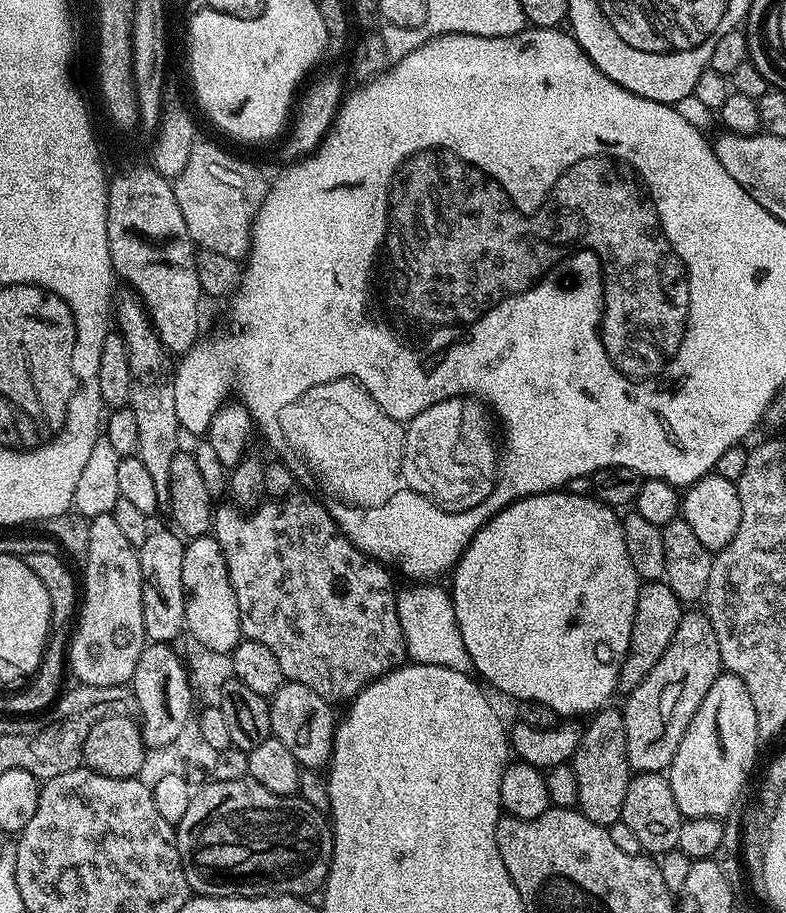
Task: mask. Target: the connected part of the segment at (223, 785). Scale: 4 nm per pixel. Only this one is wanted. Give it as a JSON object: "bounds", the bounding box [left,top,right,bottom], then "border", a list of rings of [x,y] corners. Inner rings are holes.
{"bounds":[174,778,332,897],"border":[[[245,778],[234,782],[218,782],[212,780],[205,788],[197,787],[192,793],[190,807],[186,809],[186,815],[182,822],[174,825],[176,841],[178,842],[178,854],[182,862],[182,870],[188,879],[189,889],[198,896],[299,896],[307,897],[307,892],[312,892],[321,887],[328,878],[328,867],[332,864],[332,830],[330,820],[323,812],[319,812],[310,802],[306,802],[300,795],[279,796],[270,794],[266,786],[262,786],[256,780]]]}

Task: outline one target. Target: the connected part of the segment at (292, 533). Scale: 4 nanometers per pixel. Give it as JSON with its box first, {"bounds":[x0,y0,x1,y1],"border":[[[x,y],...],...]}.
{"bounds":[214,494,405,702],"border":[[[291,494],[284,499],[269,499],[261,503],[260,507],[249,515],[252,516],[249,520],[243,515],[247,516],[235,503],[229,502],[221,508],[219,505],[214,512],[214,535],[224,551],[230,582],[234,586],[243,639],[262,642],[262,646],[270,646],[271,652],[278,657],[278,663],[282,666],[285,681],[293,680],[302,686],[310,686],[314,694],[322,694],[322,698],[330,702],[337,702],[336,700],[352,702],[366,685],[373,684],[378,677],[392,672],[405,663],[404,635],[402,626],[398,622],[398,606],[396,605],[398,588],[397,585],[392,585],[393,573],[374,557],[358,550],[354,542],[350,542],[350,538],[344,536],[342,528],[336,524],[336,516],[333,513],[328,513],[312,496]]]}

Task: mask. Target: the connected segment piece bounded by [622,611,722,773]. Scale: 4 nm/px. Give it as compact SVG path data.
M689 611L682 618L666 654L658 658L654 670L642 678L642 682L632 692L627 693L625 704L622 704L623 722L626 730L626 747L629 766L633 773L664 772L672 764L674 754L678 754L678 742L682 742L682 734L686 734L686 726L690 726L690 718L702 706L702 698L706 698L706 690L714 686L722 671L718 638L714 634L714 626L708 621L703 611Z

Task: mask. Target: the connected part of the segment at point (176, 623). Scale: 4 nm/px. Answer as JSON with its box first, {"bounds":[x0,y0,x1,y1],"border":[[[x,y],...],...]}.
{"bounds":[138,531,186,644],"border":[[[149,531],[146,542],[138,549],[140,569],[144,579],[142,626],[145,637],[154,644],[172,644],[186,632],[184,623],[186,602],[182,586],[182,558],[185,541],[175,531],[172,532]]]}

